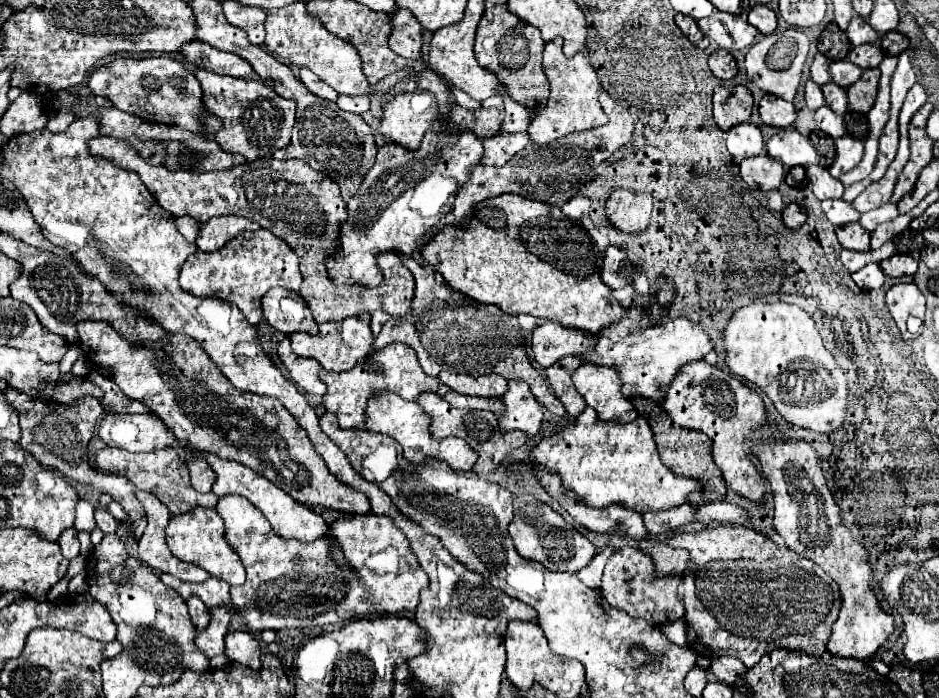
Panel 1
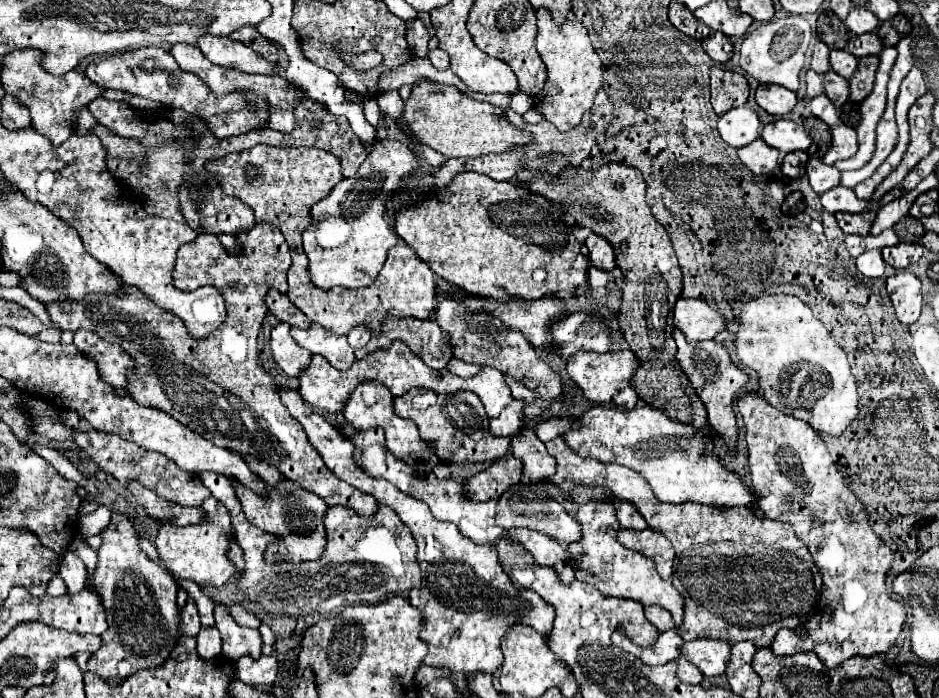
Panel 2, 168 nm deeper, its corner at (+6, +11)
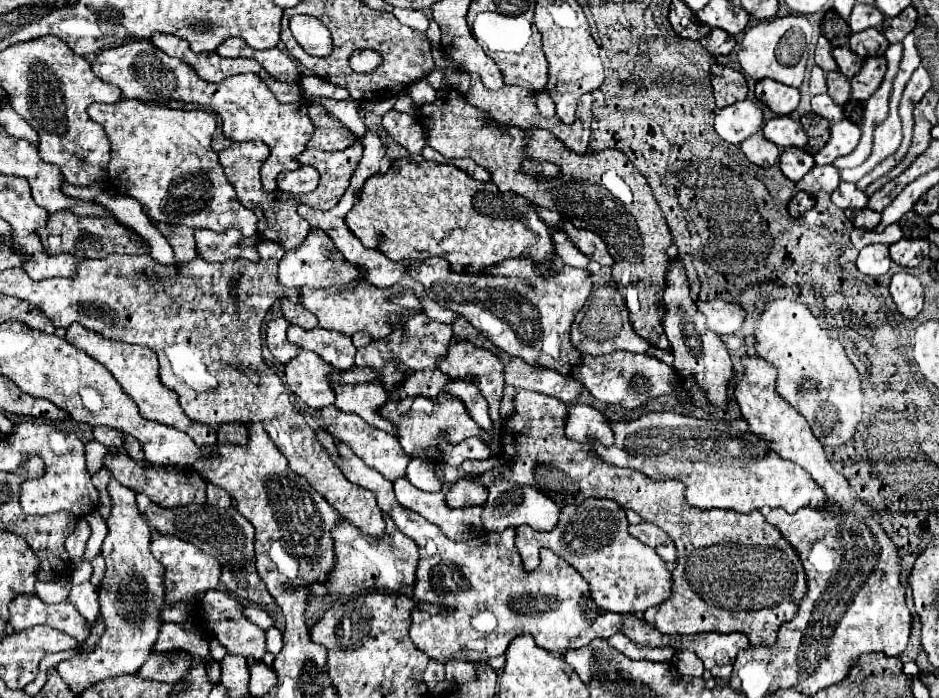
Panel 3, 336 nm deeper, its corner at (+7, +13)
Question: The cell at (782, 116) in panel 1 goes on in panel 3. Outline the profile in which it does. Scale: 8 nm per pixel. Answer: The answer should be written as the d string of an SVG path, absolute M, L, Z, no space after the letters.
M769 78L757 82L755 96L757 96L759 102L769 106L779 116L791 114L799 104L799 90L797 88L785 86L781 82L775 82L775 80L769 80Z

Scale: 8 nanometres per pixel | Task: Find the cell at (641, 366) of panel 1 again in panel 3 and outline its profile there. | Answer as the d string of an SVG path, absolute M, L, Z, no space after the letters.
M697 300L695 302L701 310L701 314L707 318L709 322L709 330L713 330L715 334L723 336L723 334L733 334L741 328L745 312L741 306L733 304L733 302L725 302L725 300Z

